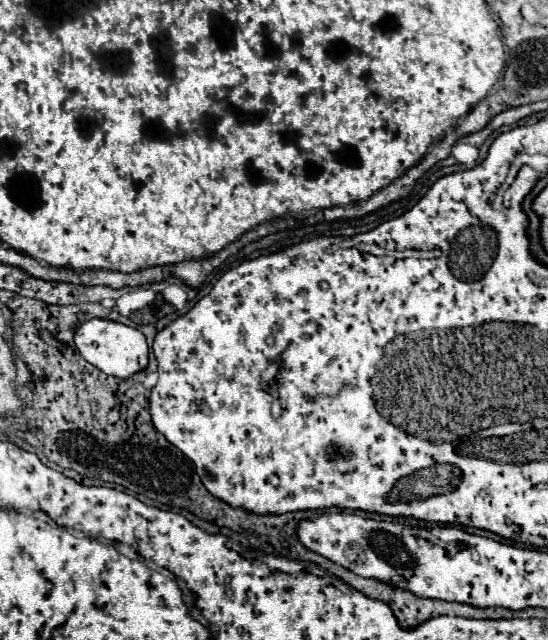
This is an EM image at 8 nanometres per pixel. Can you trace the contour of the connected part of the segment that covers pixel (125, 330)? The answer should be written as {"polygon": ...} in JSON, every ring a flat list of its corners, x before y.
{"polygon":[[89,319,85,321,77,333,75,333,75,345,79,353,95,367,99,367,103,373,127,379,147,367,147,355,149,355,149,345,145,341,145,335,129,325,115,323,109,319]]}

